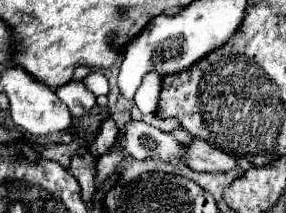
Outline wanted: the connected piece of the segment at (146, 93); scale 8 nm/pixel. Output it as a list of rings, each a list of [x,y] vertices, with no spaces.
[[[151,71],[143,78],[139,90],[135,92],[135,106],[141,114],[151,114],[157,110],[157,100],[161,91],[161,77],[157,72]]]

